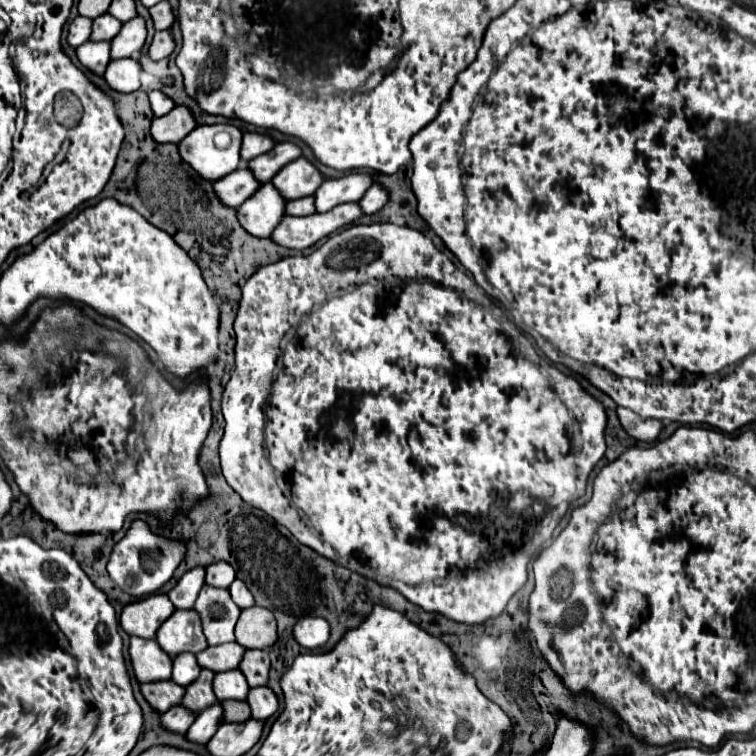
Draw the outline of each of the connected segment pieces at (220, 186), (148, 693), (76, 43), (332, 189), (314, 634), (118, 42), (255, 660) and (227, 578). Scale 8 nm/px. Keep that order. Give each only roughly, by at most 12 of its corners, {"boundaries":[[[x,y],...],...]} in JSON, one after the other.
{"boundaries":[[[246,167],[212,183],[220,203],[242,205],[260,183]],[[172,681],[140,685],[144,699],[158,713],[178,705],[184,689]],[[76,17],[68,27],[68,45],[80,47],[90,39],[92,19]],[[366,173],[328,179],[314,193],[316,211],[356,203],[370,185]],[[302,617],[292,637],[304,649],[328,641],[330,627],[320,617]],[[142,17],[126,21],[110,41],[110,59],[138,55],[146,41]],[[248,649],[238,669],[250,687],[266,685],[268,651]],[[224,561],[206,567],[206,585],[226,589],[236,577]]]}

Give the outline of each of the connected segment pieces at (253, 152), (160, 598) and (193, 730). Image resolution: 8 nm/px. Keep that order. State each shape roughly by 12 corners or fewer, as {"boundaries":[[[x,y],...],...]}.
{"boundaries":[[[244,133],[240,159],[246,163],[274,147],[268,135]],[[162,593],[128,603],[120,627],[128,635],[154,639],[174,613]],[[216,703],[196,715],[186,739],[206,745],[222,723],[222,707]]]}

